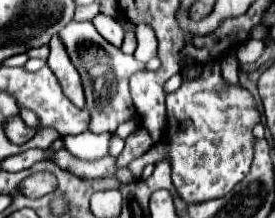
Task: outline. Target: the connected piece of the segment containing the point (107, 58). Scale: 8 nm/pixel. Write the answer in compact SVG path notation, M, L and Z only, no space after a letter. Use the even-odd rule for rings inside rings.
M70 22L66 30L60 32L60 40L64 42L64 48L76 66L76 70L82 74L88 112L92 116L90 130L116 130L120 124L128 120L138 120L138 112L134 108L132 96L130 96L130 76L144 70L144 66L134 60L134 56L124 54L122 50L114 48L110 42L106 42L92 22Z

